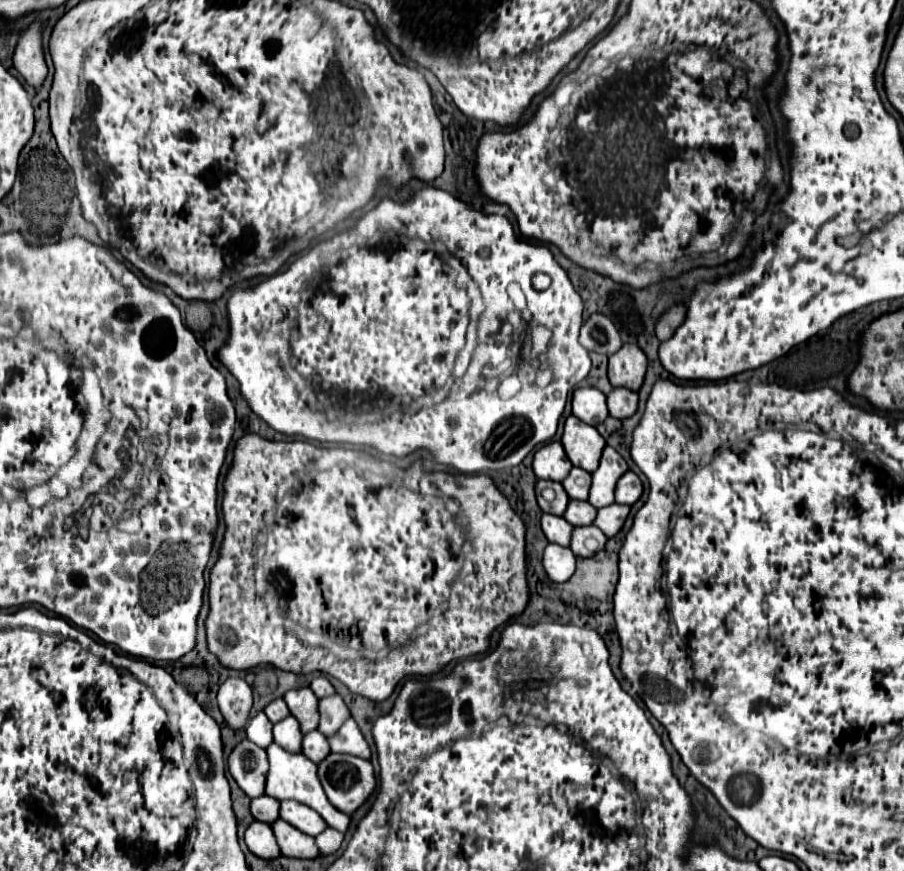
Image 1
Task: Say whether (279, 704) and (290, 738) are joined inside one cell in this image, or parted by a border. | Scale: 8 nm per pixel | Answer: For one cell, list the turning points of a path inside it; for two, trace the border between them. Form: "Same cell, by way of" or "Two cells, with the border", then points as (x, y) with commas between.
Two cells, with the border (274, 725), (278, 724), (279, 722), (281, 722), (281, 720), (284, 720), (285, 718), (288, 718), (291, 715)

